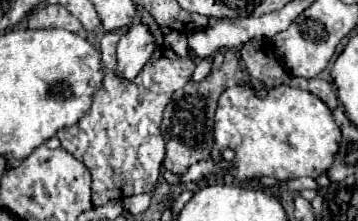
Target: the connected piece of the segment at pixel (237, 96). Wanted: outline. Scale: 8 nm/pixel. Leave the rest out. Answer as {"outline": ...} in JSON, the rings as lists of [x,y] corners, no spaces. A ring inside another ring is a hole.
{"outline":[[[243,84],[229,88],[219,98],[215,114],[215,152],[211,156],[213,160],[221,160],[221,150],[231,148],[235,152],[235,168],[231,174],[239,180],[263,174],[275,180],[301,176],[317,178],[331,168],[331,160],[339,150],[339,140],[341,130],[335,124],[331,110],[315,94],[301,88],[277,86],[261,100]]]}

